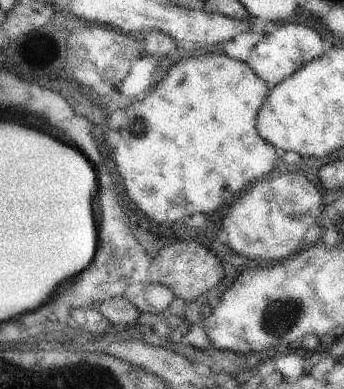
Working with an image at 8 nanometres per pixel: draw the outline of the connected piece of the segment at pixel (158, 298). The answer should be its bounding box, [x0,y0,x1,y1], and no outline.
[124,281,176,314]

